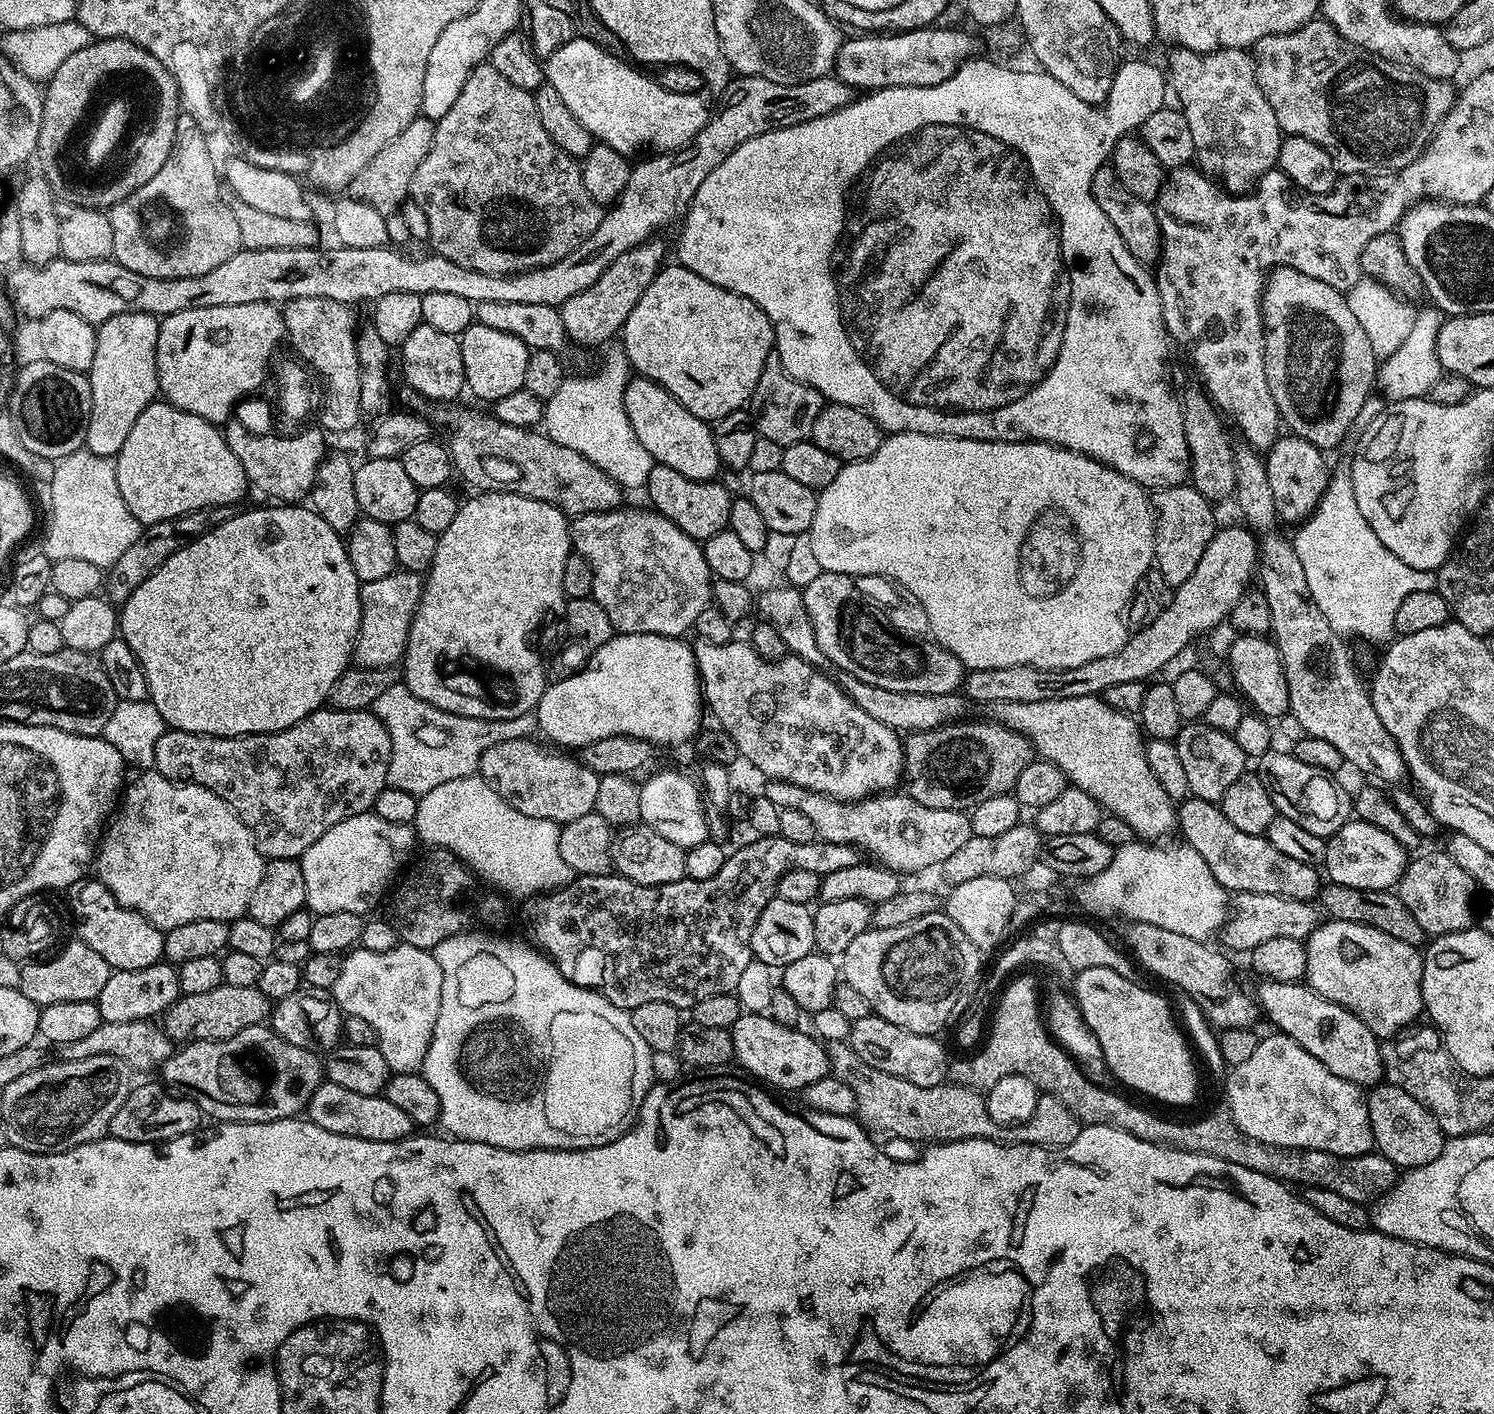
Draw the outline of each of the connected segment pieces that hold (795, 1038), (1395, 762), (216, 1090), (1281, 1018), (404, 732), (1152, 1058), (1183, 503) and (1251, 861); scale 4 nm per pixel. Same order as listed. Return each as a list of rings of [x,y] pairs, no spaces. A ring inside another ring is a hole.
[[[744,1012],[738,1022],[734,1022],[730,1031],[734,1042],[735,1063],[740,1063],[749,1072],[745,1072],[749,1077],[773,1089],[803,1090],[821,1080],[823,1076],[829,1075],[827,1047],[815,1035],[807,1031],[800,1032],[799,1027],[782,1026],[768,1014]]]
[[[1268,532],[1263,537],[1262,535],[1258,540],[1258,547],[1260,550],[1260,559],[1258,561],[1258,584],[1264,593],[1266,602],[1270,606],[1270,618],[1272,619],[1272,627],[1270,629],[1271,639],[1274,641],[1276,649],[1280,652],[1282,658],[1282,666],[1286,670],[1286,686],[1290,690],[1290,715],[1294,718],[1298,718],[1300,723],[1300,729],[1307,735],[1313,736],[1314,738],[1326,738],[1326,742],[1330,742],[1334,747],[1337,748],[1338,754],[1342,754],[1345,765],[1357,768],[1360,772],[1365,772],[1368,778],[1375,778],[1377,781],[1385,782],[1384,780],[1396,780],[1392,782],[1400,782],[1405,779],[1406,769],[1404,766],[1404,759],[1402,754],[1398,750],[1398,746],[1394,742],[1394,738],[1390,734],[1390,730],[1386,730],[1386,726],[1382,726],[1382,718],[1378,718],[1378,710],[1374,710],[1374,702],[1372,701],[1372,693],[1364,684],[1360,681],[1360,676],[1356,673],[1356,664],[1352,661],[1352,656],[1348,653],[1345,637],[1338,635],[1332,627],[1330,622],[1326,622],[1326,618],[1322,614],[1322,610],[1318,610],[1318,606],[1312,600],[1310,594],[1310,586],[1306,586],[1306,574],[1302,571],[1302,561],[1298,558],[1298,554],[1294,550],[1292,540],[1289,537],[1279,536],[1276,532]]]
[[[267,1023],[255,1024],[250,1026],[246,1030],[242,1030],[238,1034],[234,1034],[232,1038],[220,1039],[220,1040],[198,1040],[187,1043],[182,1047],[179,1047],[170,1059],[168,1059],[163,1067],[160,1069],[160,1075],[163,1076],[163,1083],[170,1087],[173,1091],[187,1096],[187,1098],[195,1101],[200,1107],[201,1113],[204,1113],[216,1118],[221,1123],[241,1123],[241,1124],[265,1124],[266,1122],[274,1122],[275,1120],[291,1120],[299,1117],[301,1113],[307,1109],[310,1098],[316,1090],[318,1090],[320,1084],[325,1083],[326,1077],[324,1075],[324,1065],[321,1057],[309,1050],[309,1048],[303,1048],[302,1046],[294,1046],[294,1042],[286,1042],[286,1038],[282,1038],[272,1029]]]
[[[1264,980],[1260,989],[1255,989],[1261,1013],[1273,1024],[1281,1036],[1294,1038],[1306,1054],[1314,1054],[1330,1074],[1346,1078],[1346,1082],[1358,1085],[1362,1090],[1373,1088],[1385,1079],[1380,1053],[1381,1041],[1350,1010],[1340,1004],[1322,998],[1307,983],[1274,982]]]
[[[398,680],[372,704],[372,711],[386,726],[391,740],[390,766],[387,785],[391,788],[424,796],[444,782],[475,775],[479,771],[482,754],[498,742],[525,740],[540,731],[540,719],[535,709],[517,718],[476,719],[450,714],[428,702],[416,698],[409,688]]]
[[[1094,966],[1075,973],[1074,999],[1098,1038],[1108,1070],[1116,1080],[1164,1104],[1188,1104],[1196,1096],[1198,1064],[1189,1038],[1178,1023],[1173,1005],[1171,1008],[1158,993],[1136,982],[1133,977]]]
[[[1191,483],[1175,484],[1172,488],[1157,488],[1151,493],[1150,503],[1154,513],[1154,567],[1162,572],[1162,577],[1171,586],[1186,582],[1194,574],[1198,561],[1210,538],[1216,532],[1218,521],[1212,513],[1213,501],[1192,487]]]
[[[1189,795],[1188,799],[1179,801],[1176,822],[1179,831],[1184,831],[1183,839],[1202,854],[1206,866],[1210,866],[1210,874],[1214,874],[1216,881],[1229,893],[1278,894],[1311,901],[1319,897],[1322,876],[1317,865],[1297,862],[1282,854],[1282,850],[1270,843],[1267,835],[1242,834],[1242,830],[1233,826],[1213,801]]]

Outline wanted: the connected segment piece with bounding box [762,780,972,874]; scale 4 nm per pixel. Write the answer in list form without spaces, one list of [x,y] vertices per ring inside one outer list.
[[[768,780],[762,788],[762,794],[779,809],[799,810],[810,822],[814,822],[814,830],[819,839],[839,844],[853,844],[861,853],[868,852],[873,861],[884,865],[892,872],[907,874],[907,872],[924,872],[927,868],[943,866],[946,858],[959,850],[972,836],[972,827],[967,811],[934,810],[930,806],[922,806],[913,796],[900,790],[885,792],[879,796],[868,796],[865,800],[839,800],[826,794],[818,794],[814,790],[806,790],[796,786],[794,782]]]

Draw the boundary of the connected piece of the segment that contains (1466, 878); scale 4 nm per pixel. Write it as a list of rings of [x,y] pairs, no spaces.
[[[1440,850],[1440,852],[1428,852],[1425,856],[1409,859],[1407,868],[1404,869],[1402,878],[1398,885],[1398,895],[1402,898],[1402,902],[1406,902],[1406,910],[1410,910],[1410,914],[1414,914],[1414,919],[1418,922],[1418,926],[1422,926],[1422,930],[1429,937],[1435,938],[1438,936],[1445,936],[1451,932],[1461,932],[1464,928],[1473,927],[1474,924],[1474,908],[1472,912],[1472,899],[1475,898],[1476,892],[1478,893],[1478,885],[1474,882],[1474,878],[1470,878],[1470,874],[1466,874],[1466,870],[1462,870],[1462,866],[1458,866],[1458,862],[1454,862],[1454,858],[1450,858],[1447,851]]]

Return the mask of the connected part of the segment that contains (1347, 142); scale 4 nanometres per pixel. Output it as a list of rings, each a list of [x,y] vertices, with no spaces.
[[[1323,18],[1311,20],[1311,22],[1302,25],[1293,32],[1258,38],[1258,42],[1252,45],[1250,49],[1250,55],[1252,65],[1256,71],[1256,81],[1266,98],[1266,102],[1270,102],[1270,106],[1274,110],[1274,118],[1278,118],[1281,133],[1310,138],[1310,142],[1322,146],[1322,150],[1326,150],[1326,154],[1330,154],[1330,158],[1336,164],[1337,173],[1349,176],[1354,174],[1391,174],[1413,164],[1424,153],[1425,146],[1432,140],[1436,128],[1443,122],[1444,116],[1452,109],[1452,105],[1455,104],[1457,98],[1457,93],[1454,88],[1452,92],[1451,87],[1453,85],[1449,81],[1430,78],[1413,68],[1398,66],[1394,62],[1386,62],[1382,58],[1354,46],[1354,42],[1342,38],[1342,34],[1338,34],[1338,30]]]

